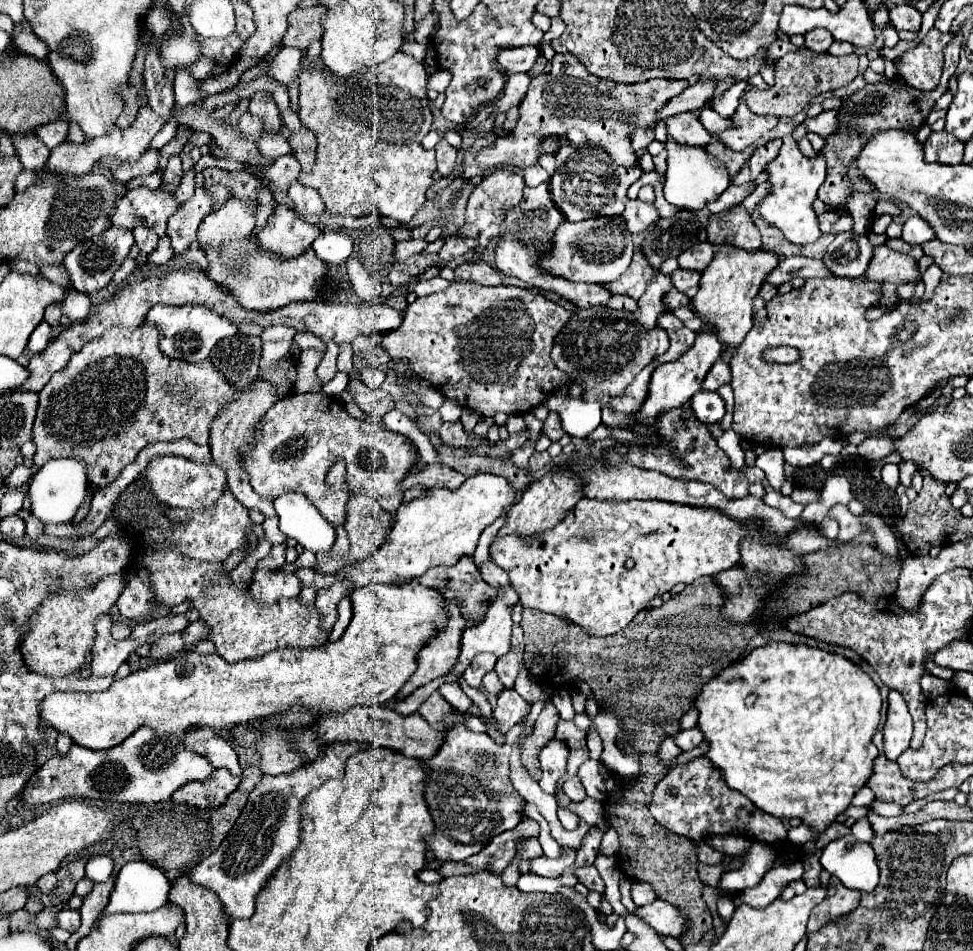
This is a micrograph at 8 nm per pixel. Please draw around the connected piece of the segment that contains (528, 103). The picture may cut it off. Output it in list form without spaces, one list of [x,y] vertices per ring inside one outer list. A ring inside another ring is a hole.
[[[555,54],[551,62],[547,62],[545,70],[531,80],[529,90],[525,94],[525,98],[519,104],[519,122],[517,126],[507,134],[497,138],[493,144],[485,146],[479,150],[475,164],[487,172],[487,170],[499,170],[499,168],[527,168],[533,166],[537,162],[537,144],[543,136],[563,136],[567,128],[579,128],[585,132],[587,136],[587,144],[591,146],[601,146],[617,164],[621,166],[635,166],[629,162],[635,162],[637,156],[635,154],[623,154],[623,140],[631,138],[631,130],[635,126],[641,128],[655,128],[657,126],[657,118],[655,114],[663,108],[663,104],[667,104],[671,98],[675,98],[677,94],[681,94],[685,88],[689,86],[687,80],[667,80],[667,78],[655,78],[655,80],[647,80],[641,84],[617,84],[613,80],[603,80],[597,78],[593,74],[587,72],[587,68],[571,54]]]

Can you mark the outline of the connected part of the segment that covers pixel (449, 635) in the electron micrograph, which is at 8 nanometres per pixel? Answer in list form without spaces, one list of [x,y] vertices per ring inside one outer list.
[[[451,598],[445,600],[447,600],[447,624],[439,634],[435,634],[435,638],[427,646],[423,646],[423,650],[419,650],[417,670],[413,678],[407,680],[399,696],[411,694],[415,688],[427,684],[433,678],[451,674],[451,666],[455,666],[455,658],[459,658],[459,638],[463,630],[477,626],[481,622],[463,616],[463,612],[459,610],[459,602],[451,602]]]

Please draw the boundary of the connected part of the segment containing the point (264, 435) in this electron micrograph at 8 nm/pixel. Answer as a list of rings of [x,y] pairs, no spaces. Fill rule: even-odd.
[[[293,392],[287,398],[277,400],[263,416],[261,424],[263,432],[245,450],[243,462],[249,472],[251,486],[263,498],[275,500],[283,492],[305,494],[317,506],[321,516],[335,528],[345,524],[345,506],[351,494],[371,496],[389,514],[403,502],[403,490],[397,486],[417,462],[407,436],[385,430],[379,422],[351,418],[341,402],[335,402],[323,392]],[[339,458],[347,462],[347,492],[333,492],[325,482],[327,470]]]

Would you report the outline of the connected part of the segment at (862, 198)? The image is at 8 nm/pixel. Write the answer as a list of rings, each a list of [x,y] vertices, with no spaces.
[[[876,192],[854,193],[847,203],[853,217],[852,232],[855,234],[867,234],[871,230],[871,222],[875,218],[875,206],[878,196]]]

